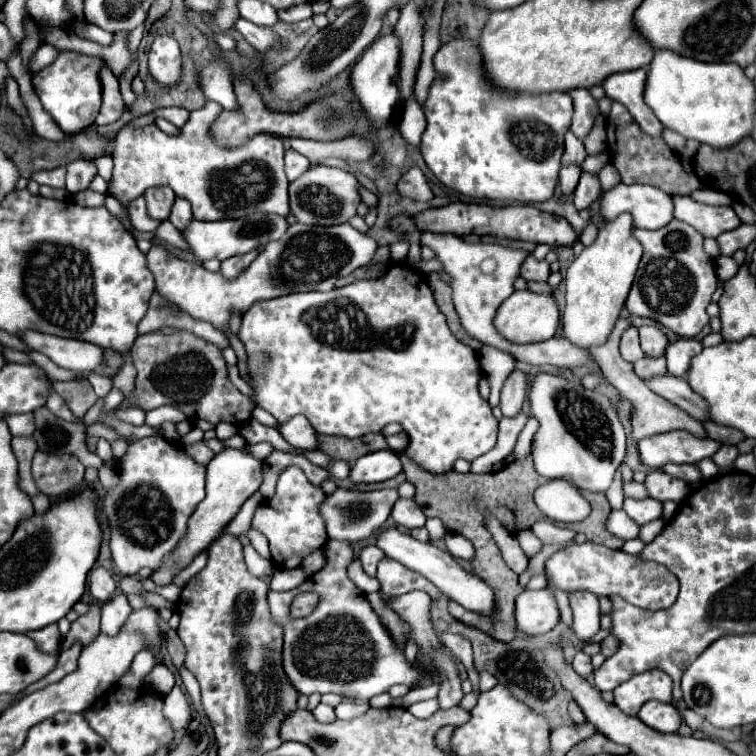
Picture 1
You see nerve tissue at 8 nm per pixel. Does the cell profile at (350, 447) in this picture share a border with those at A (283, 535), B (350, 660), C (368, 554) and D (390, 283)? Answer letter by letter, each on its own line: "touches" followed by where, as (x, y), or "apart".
A: apart
B: apart
C: apart
D: touches (347, 437)

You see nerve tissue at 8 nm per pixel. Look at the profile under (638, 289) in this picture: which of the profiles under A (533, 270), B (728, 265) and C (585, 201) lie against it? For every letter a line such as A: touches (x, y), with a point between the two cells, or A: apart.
A: apart
B: touches (715, 271)
C: apart

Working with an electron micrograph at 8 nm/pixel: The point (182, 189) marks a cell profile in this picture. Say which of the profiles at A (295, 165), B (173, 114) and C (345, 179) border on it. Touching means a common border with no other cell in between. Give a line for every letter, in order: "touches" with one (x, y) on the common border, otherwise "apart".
A: touches (284, 168)
B: touches (186, 121)
C: touches (288, 198)

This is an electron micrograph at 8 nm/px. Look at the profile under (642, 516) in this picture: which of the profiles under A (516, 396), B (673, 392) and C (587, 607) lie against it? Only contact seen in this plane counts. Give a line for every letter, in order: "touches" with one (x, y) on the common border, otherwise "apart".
A: apart
B: apart
C: apart

